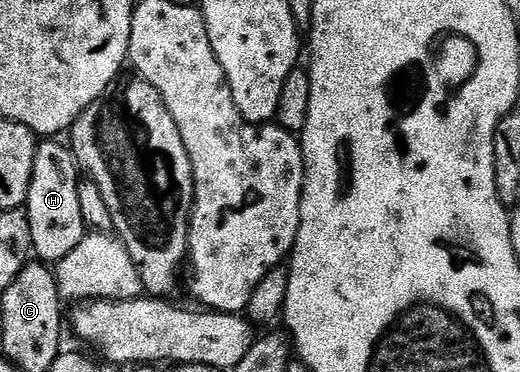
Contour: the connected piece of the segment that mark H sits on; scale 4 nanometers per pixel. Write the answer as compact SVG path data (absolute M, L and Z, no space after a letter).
M44 141L36 148L34 173L28 190L26 210L32 233L32 250L43 262L55 265L83 241L86 234L78 189L82 182L75 155L60 141Z

